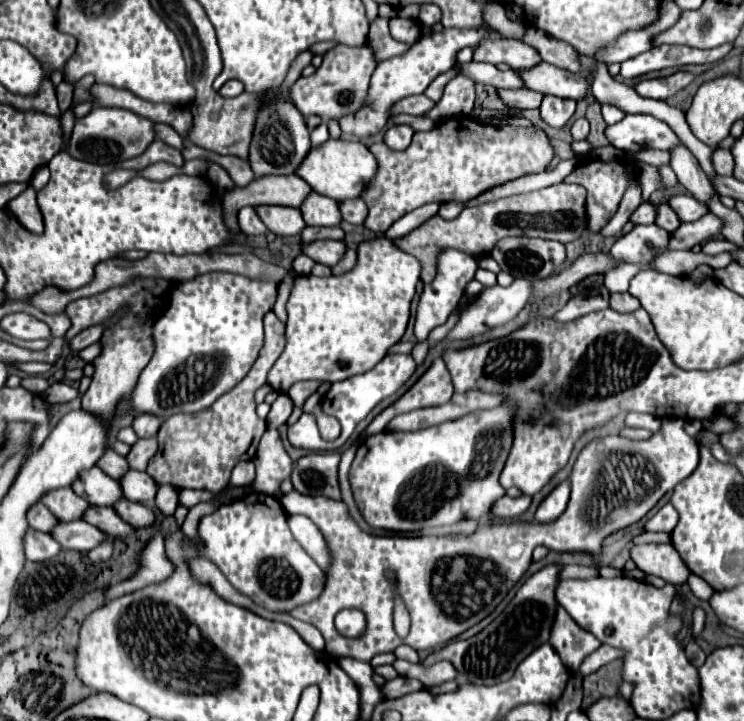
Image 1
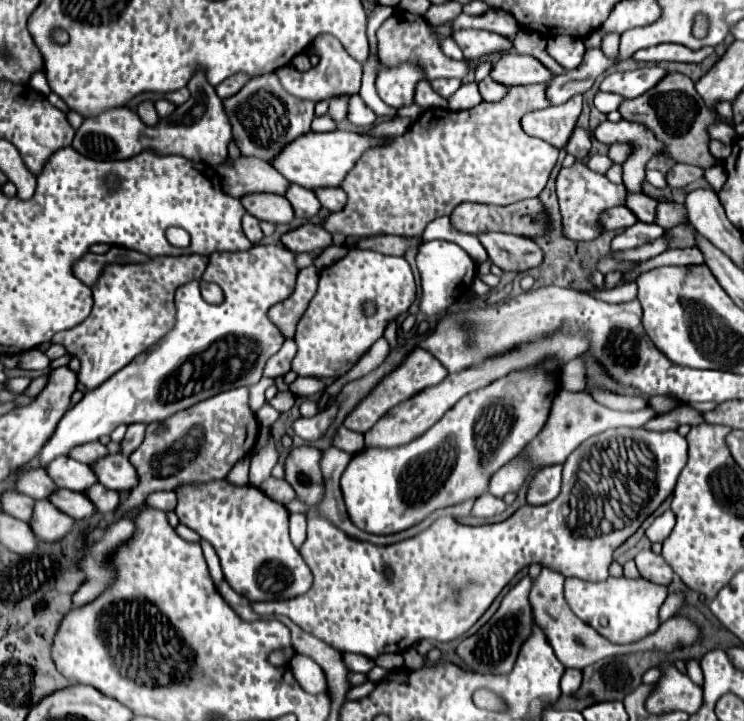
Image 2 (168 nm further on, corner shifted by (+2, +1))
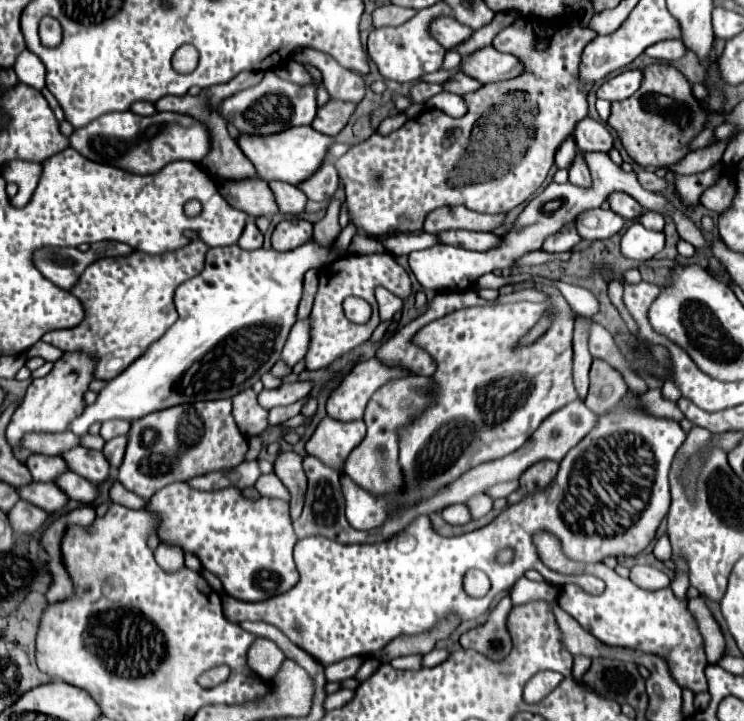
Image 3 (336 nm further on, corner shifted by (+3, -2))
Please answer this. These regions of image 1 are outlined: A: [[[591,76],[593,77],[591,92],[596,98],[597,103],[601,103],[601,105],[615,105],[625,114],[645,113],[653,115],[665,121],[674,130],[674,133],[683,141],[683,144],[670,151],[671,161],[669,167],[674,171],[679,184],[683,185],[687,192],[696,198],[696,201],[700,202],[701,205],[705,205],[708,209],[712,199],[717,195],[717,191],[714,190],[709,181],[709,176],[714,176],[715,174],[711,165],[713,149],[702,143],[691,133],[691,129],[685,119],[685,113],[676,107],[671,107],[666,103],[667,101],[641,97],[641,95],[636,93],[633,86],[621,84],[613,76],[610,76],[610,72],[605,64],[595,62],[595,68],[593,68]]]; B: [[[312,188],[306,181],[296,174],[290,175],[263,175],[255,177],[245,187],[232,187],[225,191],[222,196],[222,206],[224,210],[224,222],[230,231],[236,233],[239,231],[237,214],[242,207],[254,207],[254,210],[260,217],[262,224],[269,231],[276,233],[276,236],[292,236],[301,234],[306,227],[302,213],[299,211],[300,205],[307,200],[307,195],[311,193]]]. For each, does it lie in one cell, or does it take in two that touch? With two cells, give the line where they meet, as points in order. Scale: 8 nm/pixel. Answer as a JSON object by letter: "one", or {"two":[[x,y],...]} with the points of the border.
{"A":{"two":[[682,144],[690,150],[699,166],[708,176]]},"B":{"two":[[254,207],[259,204],[278,204],[298,208]]}}

